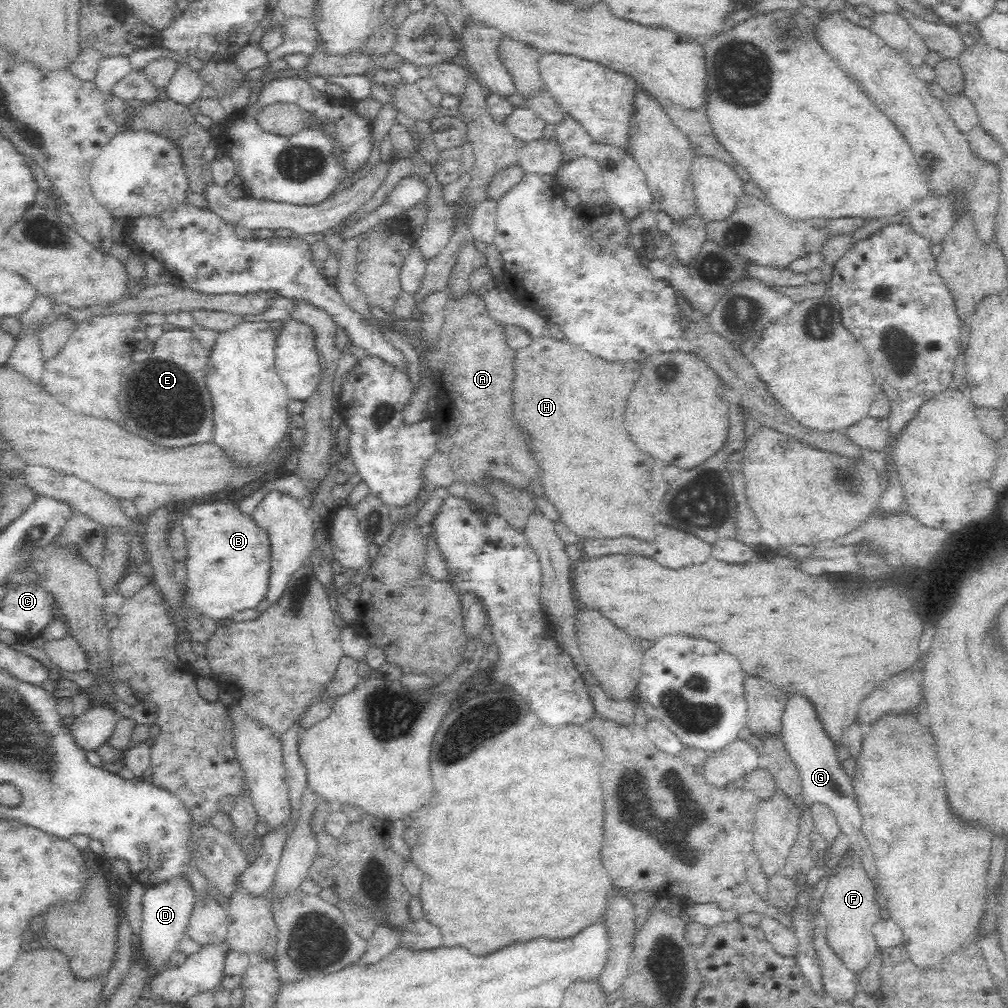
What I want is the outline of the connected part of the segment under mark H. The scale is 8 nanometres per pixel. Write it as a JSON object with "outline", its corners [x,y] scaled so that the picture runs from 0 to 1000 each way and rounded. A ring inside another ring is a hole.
{"outline":[[[538,331],[529,335],[521,345],[514,346],[512,359],[510,385],[514,387],[510,387],[510,393],[514,393],[514,407],[510,409],[514,411],[510,414],[518,422],[520,419],[526,421],[526,425],[530,425],[530,433],[534,433],[534,440],[538,440],[534,448],[538,448],[538,456],[542,456],[538,458],[542,470],[534,481],[534,487],[542,484],[542,488],[536,489],[552,502],[558,518],[576,536],[579,532],[597,534],[621,530],[631,530],[639,535],[649,534],[653,528],[653,520],[649,516],[649,508],[653,504],[649,494],[653,492],[653,486],[647,486],[647,482],[653,482],[649,476],[659,478],[657,464],[661,458],[635,448],[623,433],[619,433],[619,442],[613,440],[615,431],[619,431],[615,415],[625,391],[625,387],[613,385],[625,385],[625,381],[631,379],[635,373],[633,357],[605,359],[581,349],[581,346],[571,343],[561,334],[548,335],[545,331]]]}

